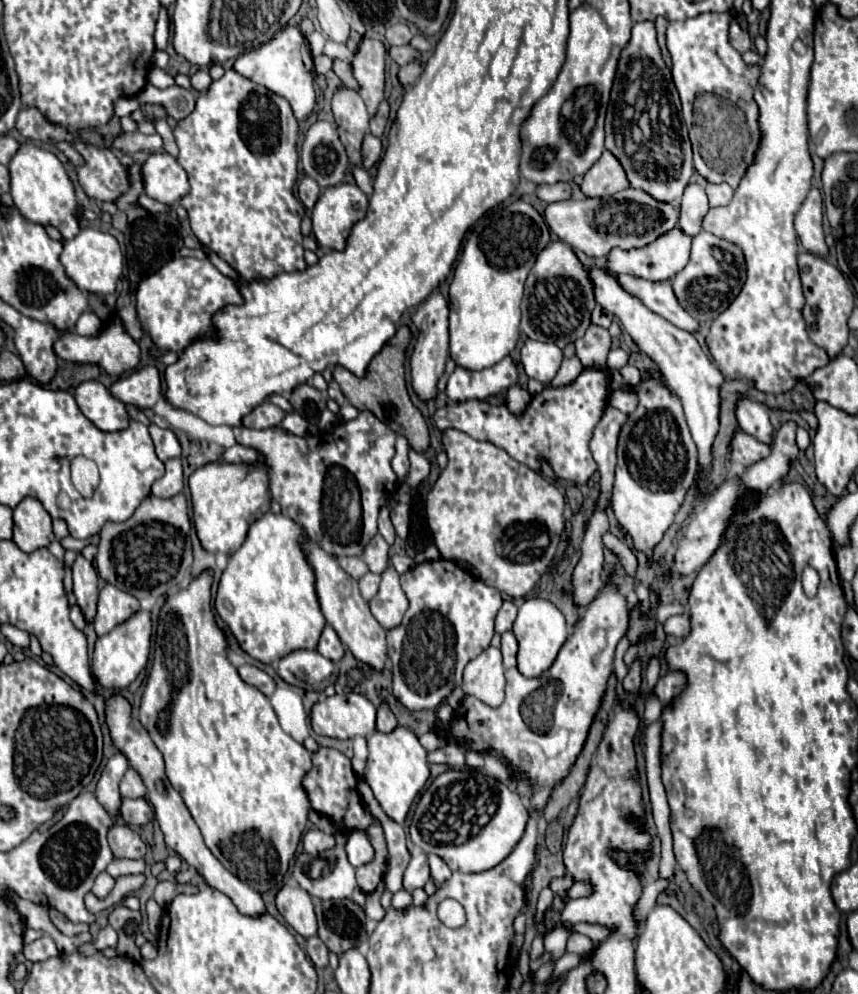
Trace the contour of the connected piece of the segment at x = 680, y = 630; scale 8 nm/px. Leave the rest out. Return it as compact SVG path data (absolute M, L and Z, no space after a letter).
M681 614L681 616L671 616L667 622L665 622L665 632L675 636L675 638L685 638L691 630L691 624L689 624L689 616Z

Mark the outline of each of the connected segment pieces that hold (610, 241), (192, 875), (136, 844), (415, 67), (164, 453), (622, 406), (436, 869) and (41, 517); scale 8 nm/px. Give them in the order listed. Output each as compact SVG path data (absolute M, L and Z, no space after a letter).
M625 188L619 194L607 198L585 198L585 200L563 200L547 204L543 214L551 232L559 236L561 242L569 244L575 250L585 252L587 256L603 258L615 246L641 248L651 240L657 240L663 232L677 226L679 212L671 204L659 204L651 200L645 192Z
M187 868L187 870L177 872L175 882L177 882L177 884L193 884L193 886L201 886L201 884L203 884L201 876L199 876L193 868Z
M111 826L107 832L107 840L115 858L143 858L147 852L147 844L141 840L139 832L131 826Z
M407 64L407 66L403 66L401 72L399 72L399 80L401 80L401 84L403 84L403 86L411 86L411 84L419 78L421 70L423 70L423 68L421 68L419 64Z
M149 424L149 434L153 438L157 456L167 462L171 458L179 458L181 456L181 444L177 440L177 436L169 430L169 428L159 428L157 424Z
M617 390L617 392L611 394L609 404L615 406L615 408L619 408L619 410L625 412L625 414L631 414L631 412L637 408L635 396L631 396L631 392L621 392L621 390Z
M429 854L427 856L427 862L429 862L429 868L431 868L431 878L435 880L435 884L443 884L443 880L451 878L451 870L447 868L447 864L435 856L435 854Z
M23 498L13 510L13 542L23 552L33 552L37 548L49 546L55 538L51 528L51 516L43 504L35 498Z

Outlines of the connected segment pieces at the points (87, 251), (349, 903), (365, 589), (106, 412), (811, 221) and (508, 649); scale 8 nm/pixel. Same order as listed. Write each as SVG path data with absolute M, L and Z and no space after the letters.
M83 228L73 240L67 240L63 244L63 252L61 252L59 260L65 268L65 274L71 278L71 282L79 290L97 294L101 298L115 292L117 280L123 272L123 254L121 254L117 238L113 238L107 232L93 230L93 228Z
M313 898L319 920L319 938L331 952L345 952L359 944L359 932L365 924L365 912L353 900L319 900Z
M367 572L365 576L359 578L359 588L361 588L361 594L365 600L371 600L375 596L375 592L379 590L379 580L381 580L381 576L373 574L373 572Z
M97 380L81 382L75 388L75 400L81 412L97 426L107 432L123 430L129 424L129 414L125 404L111 394L107 386Z
M813 186L811 192L809 192L809 196L805 198L801 210L797 212L795 230L797 230L799 240L805 246L805 250L809 250L811 254L817 254L817 256L825 258L829 254L829 246L825 244L821 216L823 216L821 192L819 192L819 188Z
M513 632L501 634L501 652L503 652L503 666L513 668L517 664L517 660L515 660L515 656L517 656L517 640L515 640Z

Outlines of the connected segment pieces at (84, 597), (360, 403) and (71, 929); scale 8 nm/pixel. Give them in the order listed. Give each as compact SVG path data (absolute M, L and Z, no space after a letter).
M79 554L75 564L73 564L73 594L77 598L77 606L81 608L87 622L95 620L97 594L99 594L97 582L99 582L99 576L97 576L93 564L87 562Z
M399 326L395 336L383 346L383 350L369 362L367 374L363 378L347 378L347 370L343 366L335 366L333 380L339 384L345 398L357 408L357 410L369 410L385 424L389 422L391 428L399 434L403 434L409 440L409 446L417 452L425 452L429 448L429 432L427 422L421 416L421 412L413 406L407 388L405 388L405 372L403 372L403 360L405 360L405 348L409 344L411 332L407 326Z
M53 908L49 910L49 914L51 914L51 922L53 922L63 934L67 934L67 936L77 936L77 934L89 930L87 924L73 924L73 922L69 922L61 912L55 912Z

